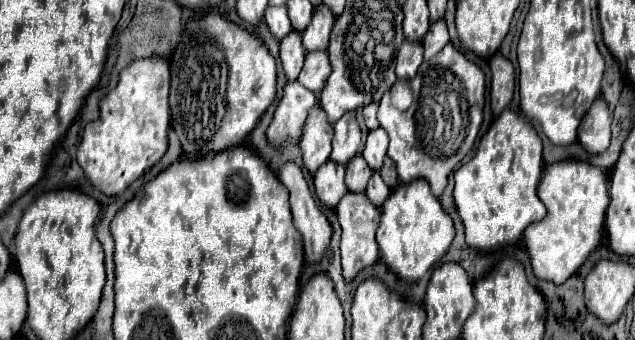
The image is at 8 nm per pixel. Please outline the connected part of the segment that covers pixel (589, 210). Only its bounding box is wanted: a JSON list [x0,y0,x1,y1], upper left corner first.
[523,160,609,284]

